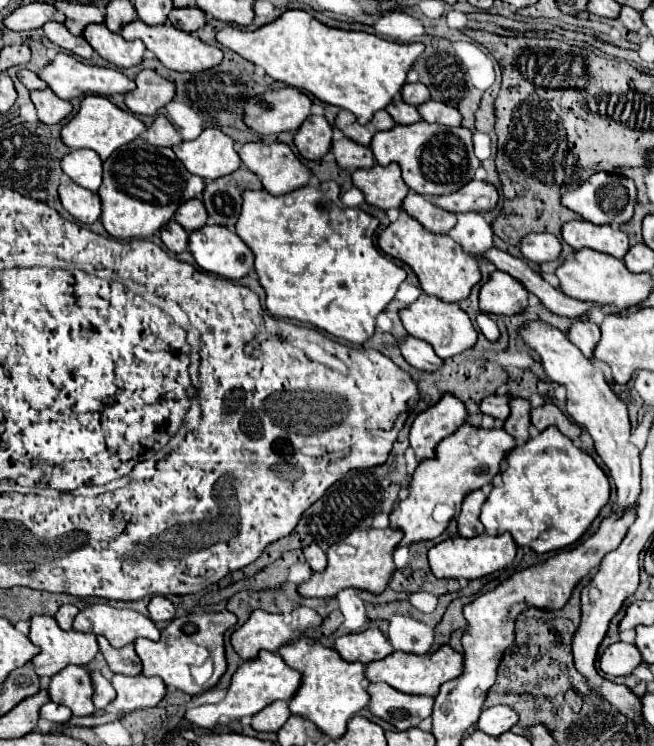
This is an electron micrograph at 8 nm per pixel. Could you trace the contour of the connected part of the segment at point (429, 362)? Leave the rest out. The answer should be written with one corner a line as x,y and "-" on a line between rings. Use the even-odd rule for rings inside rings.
412,336
400,342
400,352
406,358
406,362
410,362
414,368
424,372
436,372
440,370
440,366
444,366
444,360
432,350
428,342

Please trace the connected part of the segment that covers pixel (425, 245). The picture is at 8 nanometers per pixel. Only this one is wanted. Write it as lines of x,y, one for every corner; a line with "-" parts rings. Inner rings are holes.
400,210
396,222
392,222
378,234
378,246
382,248
384,254
412,266
420,280
422,290
430,296
440,298
442,302
460,302
470,294
472,286
480,282
480,270
474,256
466,254
462,246
456,244
450,236
426,232
424,226
404,210

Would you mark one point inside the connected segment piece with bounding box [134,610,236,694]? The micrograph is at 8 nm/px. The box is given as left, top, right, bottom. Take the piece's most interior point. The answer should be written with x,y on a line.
187,641

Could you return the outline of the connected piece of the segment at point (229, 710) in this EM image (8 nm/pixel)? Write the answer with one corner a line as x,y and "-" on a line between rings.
260,652
258,658
244,660
238,666
228,686
226,698
222,698
218,704
204,704
204,706
186,710
182,722
192,728
214,730
214,726
218,726
224,720
240,720
244,716
254,716
274,700
290,700
292,694
298,690
298,686
300,686
300,674
296,670
290,670
280,658
280,654

